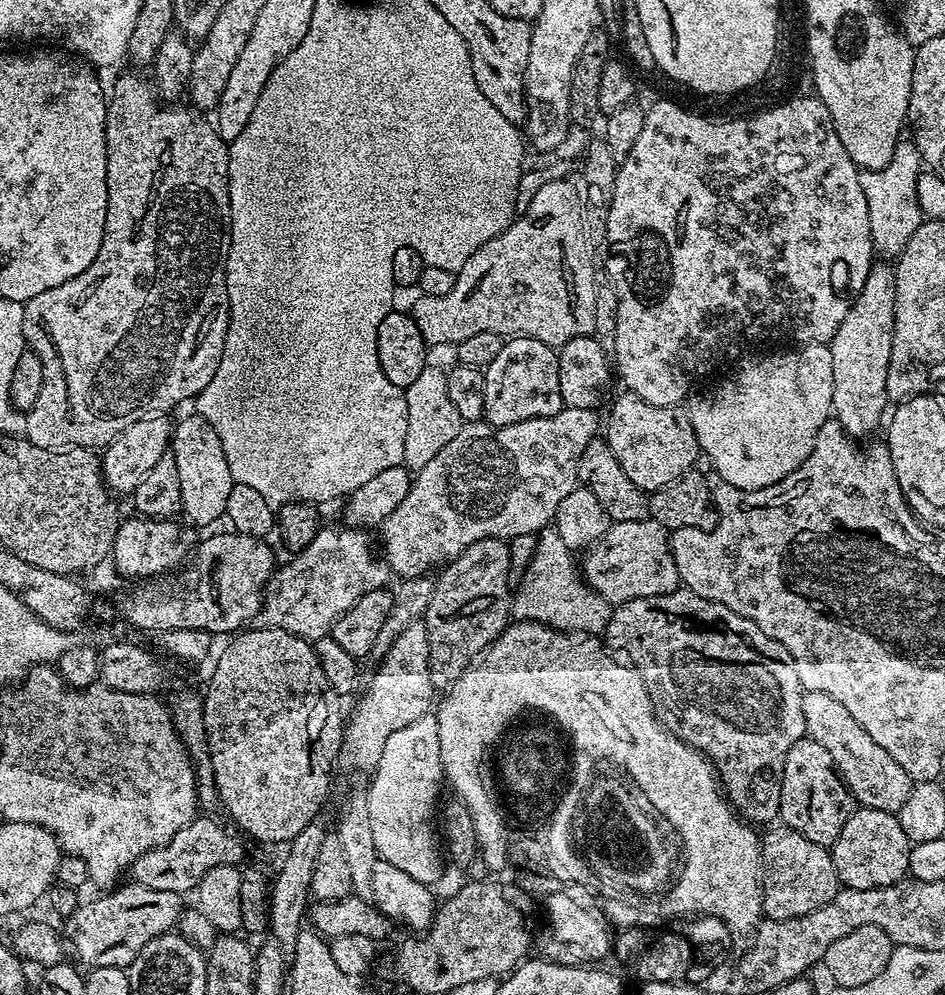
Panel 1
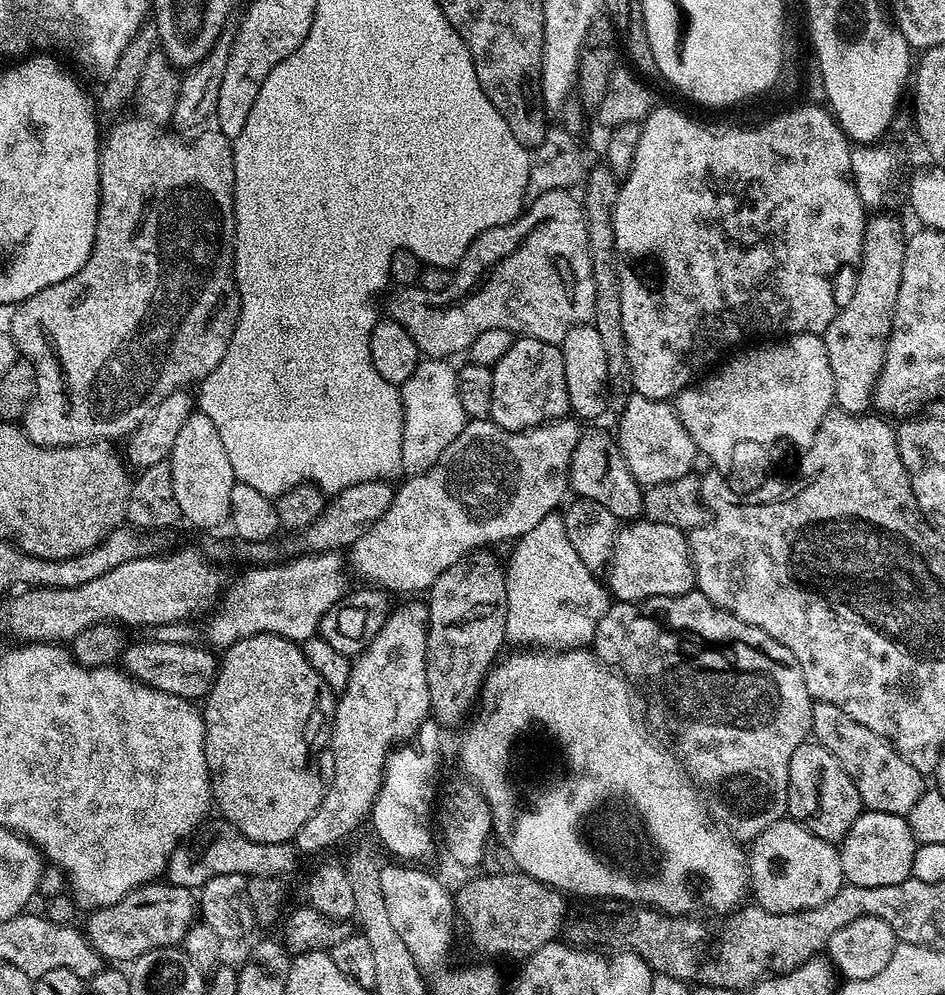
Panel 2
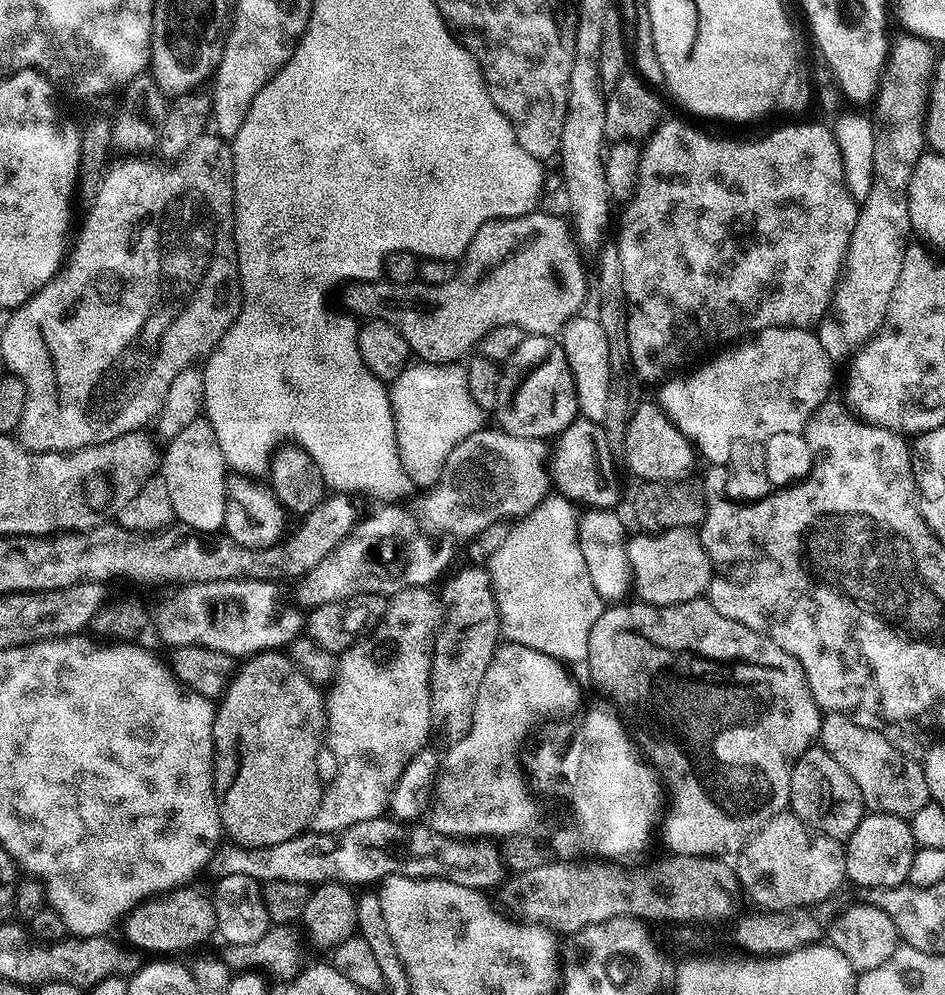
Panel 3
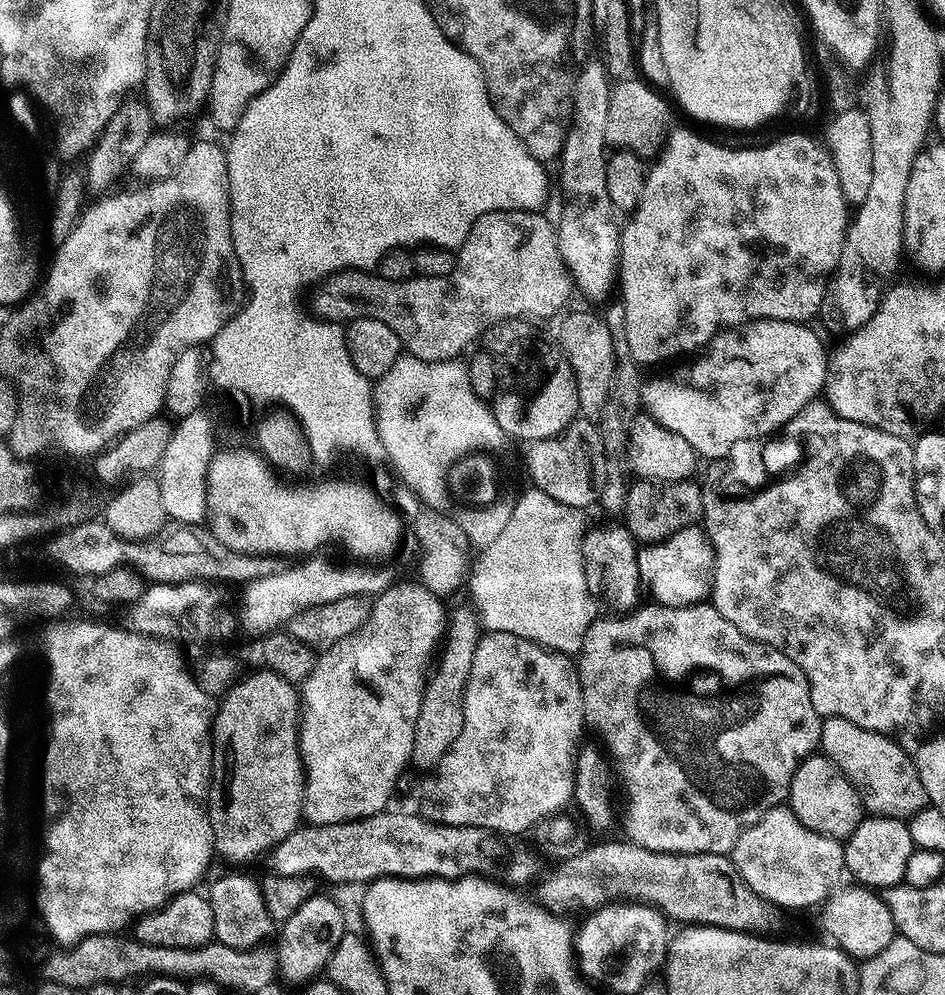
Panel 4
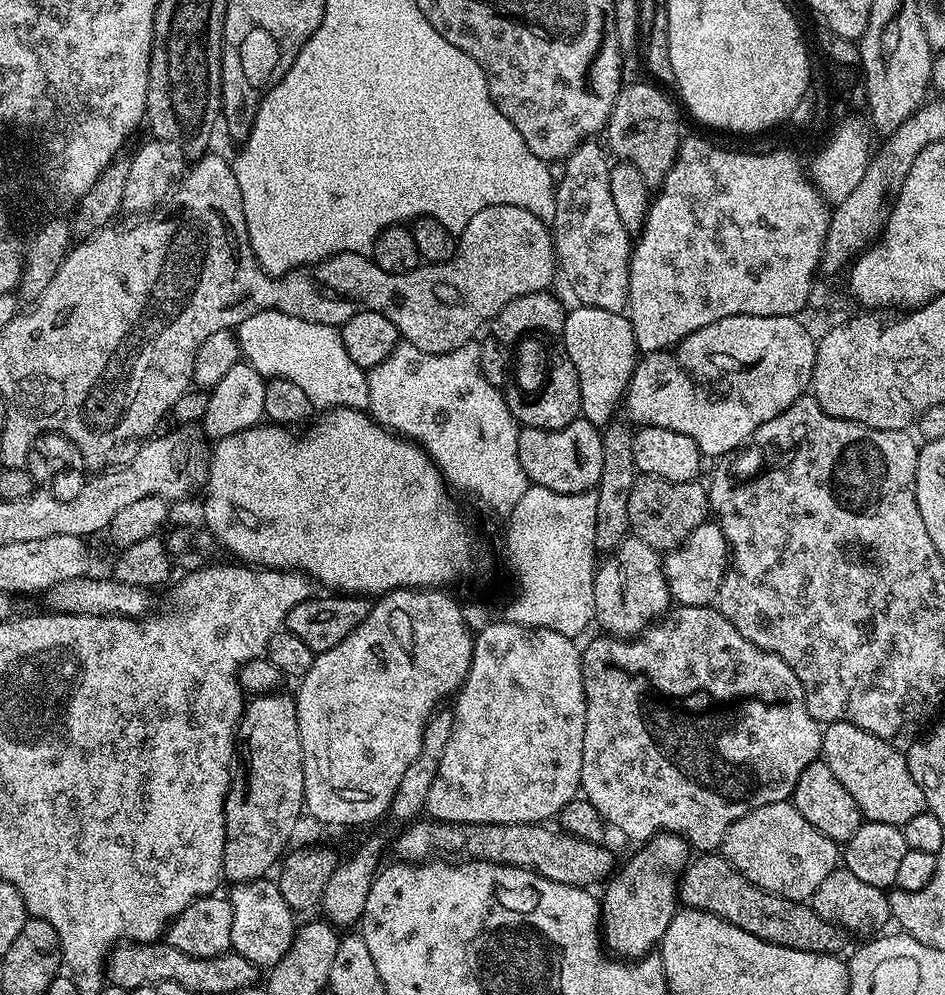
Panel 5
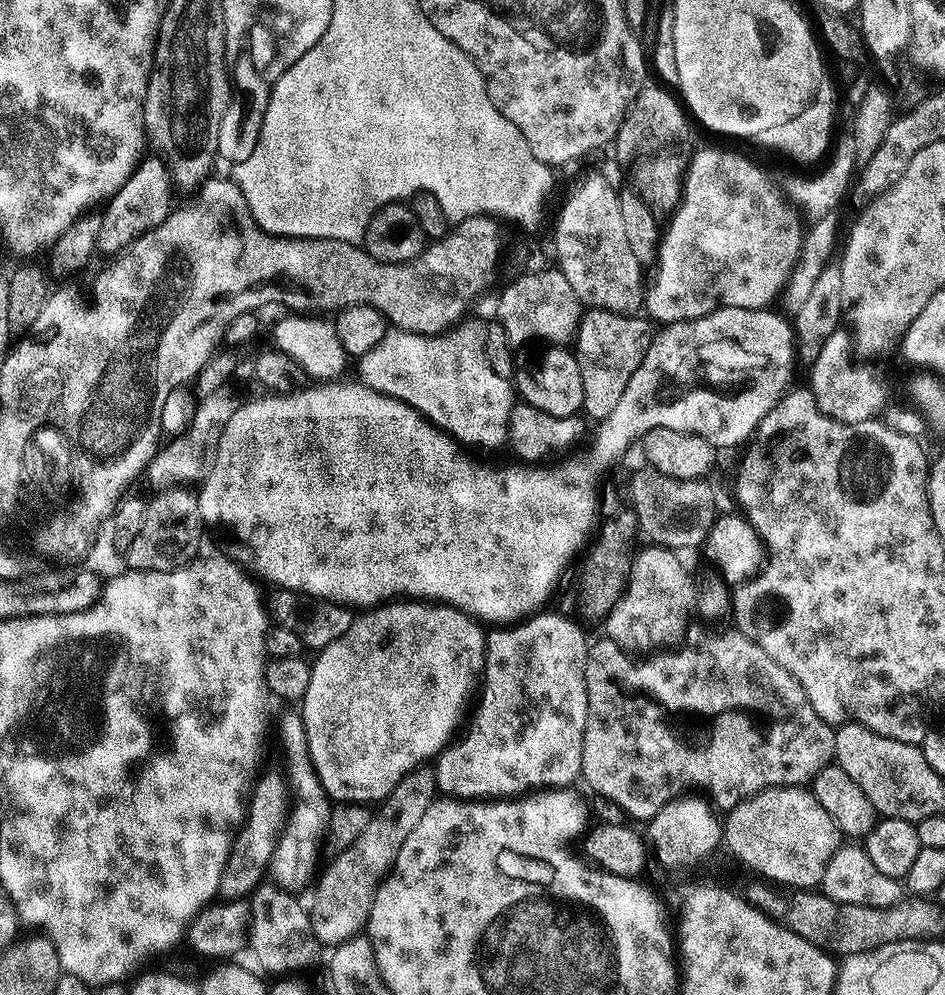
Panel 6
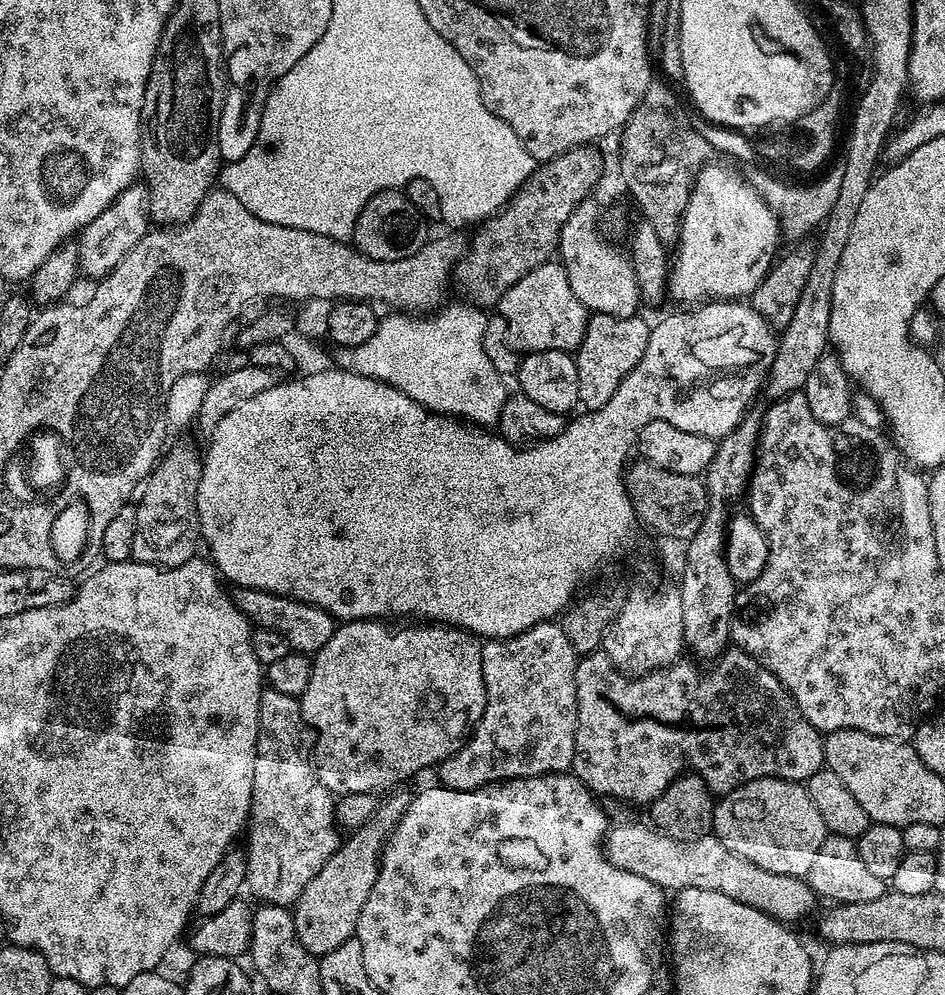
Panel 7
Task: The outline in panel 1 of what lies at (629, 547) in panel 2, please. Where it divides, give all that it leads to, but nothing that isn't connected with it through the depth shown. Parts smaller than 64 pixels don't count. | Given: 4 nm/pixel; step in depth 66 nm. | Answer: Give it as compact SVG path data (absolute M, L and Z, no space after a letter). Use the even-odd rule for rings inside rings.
M646 519L638 522L609 523L606 534L600 537L591 548L587 549L582 566L582 579L613 606L625 604L634 598L650 598L677 591L681 587L678 570L674 566L669 529L663 528L657 520Z

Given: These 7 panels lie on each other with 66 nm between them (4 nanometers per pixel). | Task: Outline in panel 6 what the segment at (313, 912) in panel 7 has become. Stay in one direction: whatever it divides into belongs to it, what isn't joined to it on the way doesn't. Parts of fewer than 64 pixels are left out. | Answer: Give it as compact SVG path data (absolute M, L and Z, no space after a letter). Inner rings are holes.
M435 767L415 768L413 772L406 774L406 778L402 778L402 782L398 782L398 786L394 786L394 790L390 790L386 799L371 813L369 825L366 826L362 834L337 856L328 860L329 864L325 866L324 873L320 877L319 875L315 877L314 883L307 889L309 892L302 896L302 907L306 913L306 928L313 941L316 939L320 944L335 946L344 944L353 936L361 935L365 931L376 888L380 881L388 875L388 870L396 860L396 854L406 838L406 834L410 830L414 830L420 815L428 809L433 800L437 799L437 796Z

